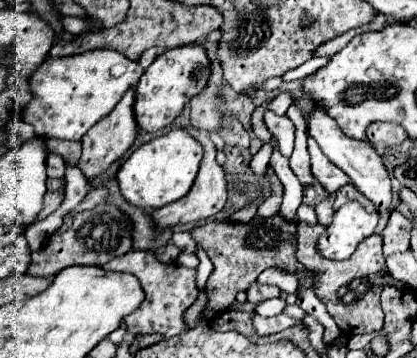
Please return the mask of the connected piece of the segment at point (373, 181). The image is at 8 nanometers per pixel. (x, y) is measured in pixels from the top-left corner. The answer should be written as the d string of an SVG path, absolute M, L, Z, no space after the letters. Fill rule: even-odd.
M320 107L312 109L312 115L310 115L310 137L314 137L322 149L322 153L334 163L338 165L354 183L354 187L366 195L380 213L386 213L386 209L390 207L390 201L392 201L392 191L390 191L390 175L382 163L382 157L370 147L368 141L356 141L356 139L350 139L346 137L340 127L336 125L336 121L332 117L328 117Z

